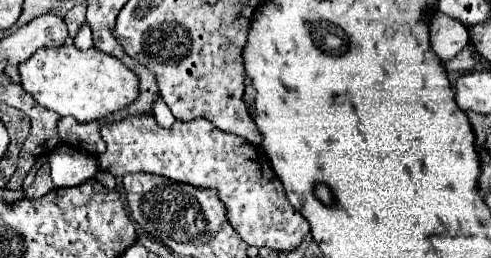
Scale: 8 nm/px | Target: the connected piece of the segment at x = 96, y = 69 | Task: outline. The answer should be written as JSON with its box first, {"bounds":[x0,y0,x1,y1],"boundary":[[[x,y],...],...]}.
{"bounds":[18,44,138,122],"boundary":[[[74,44],[58,48],[40,48],[26,62],[18,64],[22,88],[32,98],[60,116],[74,116],[78,122],[106,118],[128,106],[138,96],[138,78],[118,58],[96,48],[80,50]]]}

